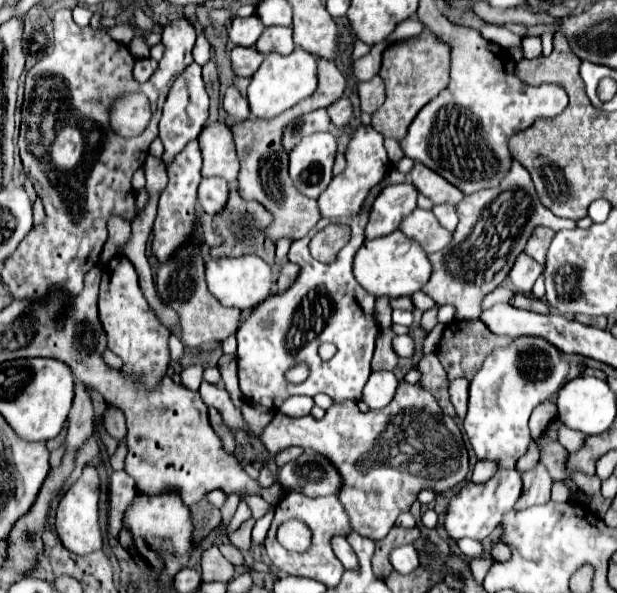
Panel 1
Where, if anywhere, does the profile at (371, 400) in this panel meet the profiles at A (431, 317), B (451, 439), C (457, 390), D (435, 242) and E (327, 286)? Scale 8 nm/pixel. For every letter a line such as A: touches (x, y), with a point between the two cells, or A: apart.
A: apart
B: touches (389, 401)
C: apart
D: apart
E: touches (364, 386)

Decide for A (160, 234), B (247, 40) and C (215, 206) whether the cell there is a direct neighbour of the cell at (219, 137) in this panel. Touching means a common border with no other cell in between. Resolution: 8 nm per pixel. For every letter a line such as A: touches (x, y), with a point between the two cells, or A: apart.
A: touches (201, 158)
B: apart
C: touches (220, 177)

